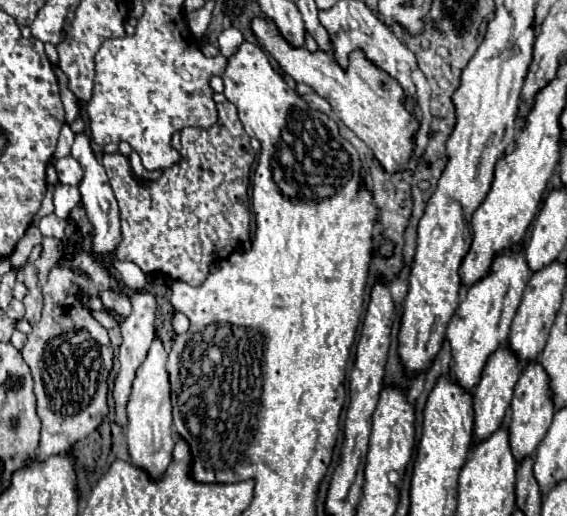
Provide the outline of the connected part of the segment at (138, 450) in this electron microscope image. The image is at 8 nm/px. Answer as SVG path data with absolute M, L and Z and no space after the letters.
M159 337L153 339L143 365L139 365L131 397L127 399L127 445L131 461L137 467L143 467L153 479L161 477L171 461L171 451L175 445L173 425L171 425L171 385L169 373L165 369L167 351Z

